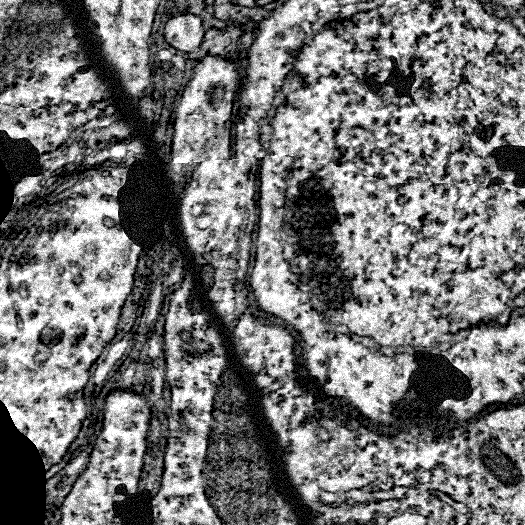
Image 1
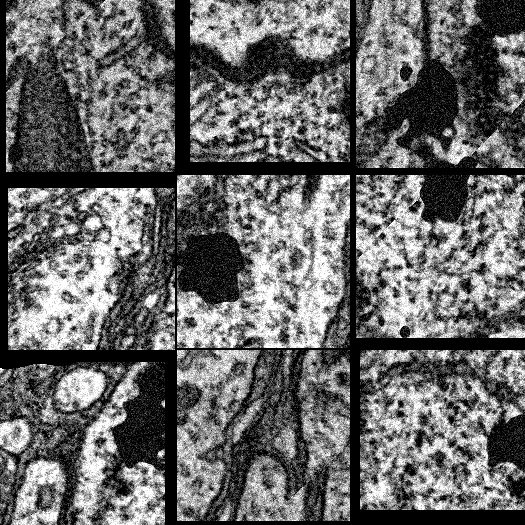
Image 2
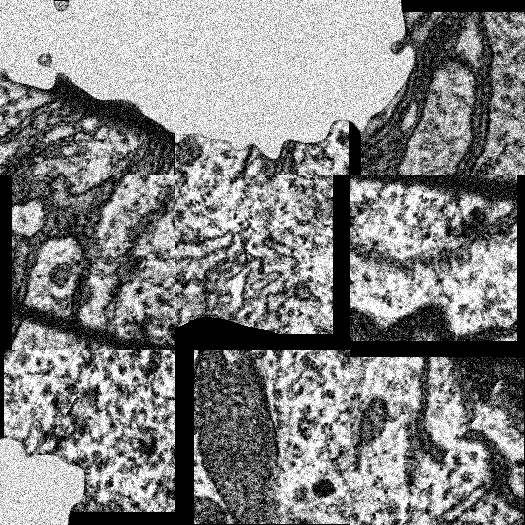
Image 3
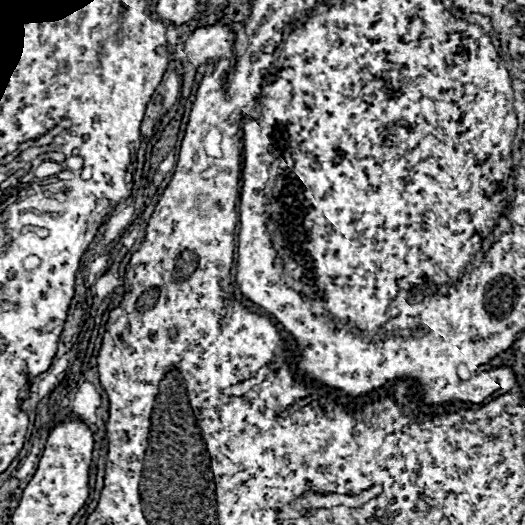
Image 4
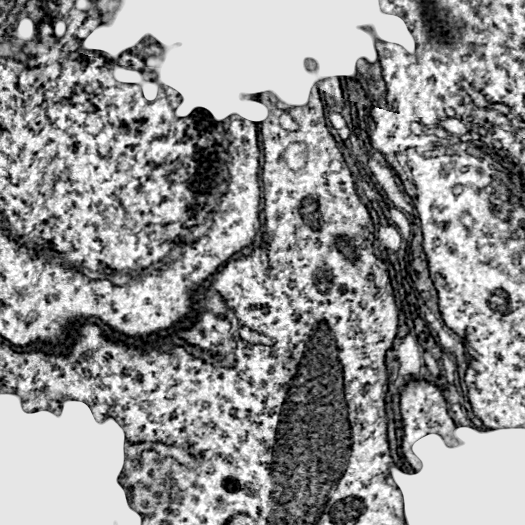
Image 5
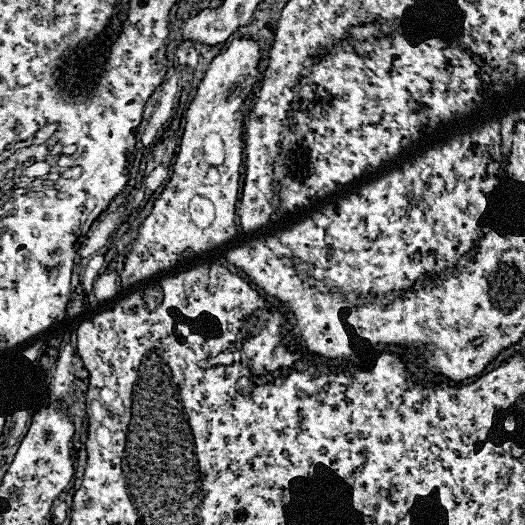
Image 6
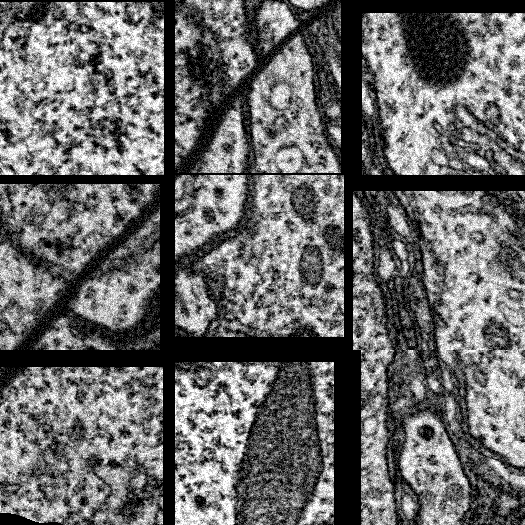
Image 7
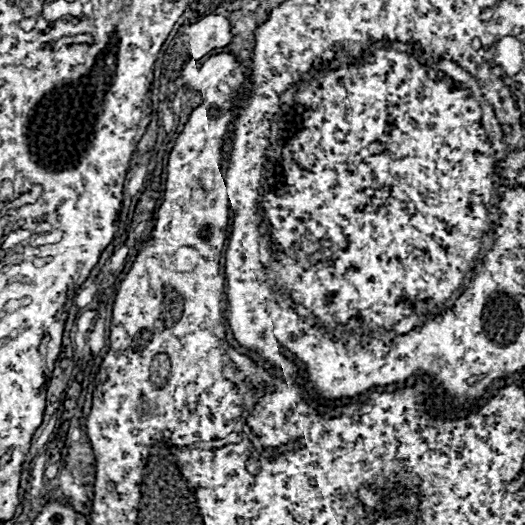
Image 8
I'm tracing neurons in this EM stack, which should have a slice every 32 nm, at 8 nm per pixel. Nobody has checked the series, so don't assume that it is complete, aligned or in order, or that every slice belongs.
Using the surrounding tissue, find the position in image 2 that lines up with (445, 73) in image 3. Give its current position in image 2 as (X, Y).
(259, 471)

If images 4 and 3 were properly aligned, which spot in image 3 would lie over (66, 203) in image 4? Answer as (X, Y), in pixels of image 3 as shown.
(81, 166)

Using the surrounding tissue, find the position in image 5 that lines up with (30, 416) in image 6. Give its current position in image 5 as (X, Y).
(444, 395)

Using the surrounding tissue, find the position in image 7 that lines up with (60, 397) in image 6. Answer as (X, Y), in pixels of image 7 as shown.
(415, 393)

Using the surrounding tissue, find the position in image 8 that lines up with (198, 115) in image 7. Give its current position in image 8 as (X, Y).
(293, 170)

